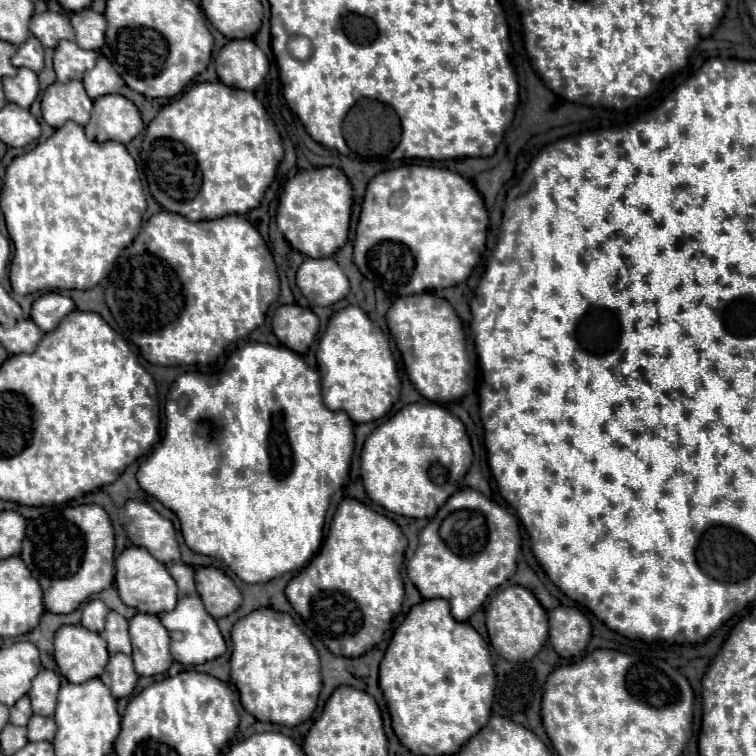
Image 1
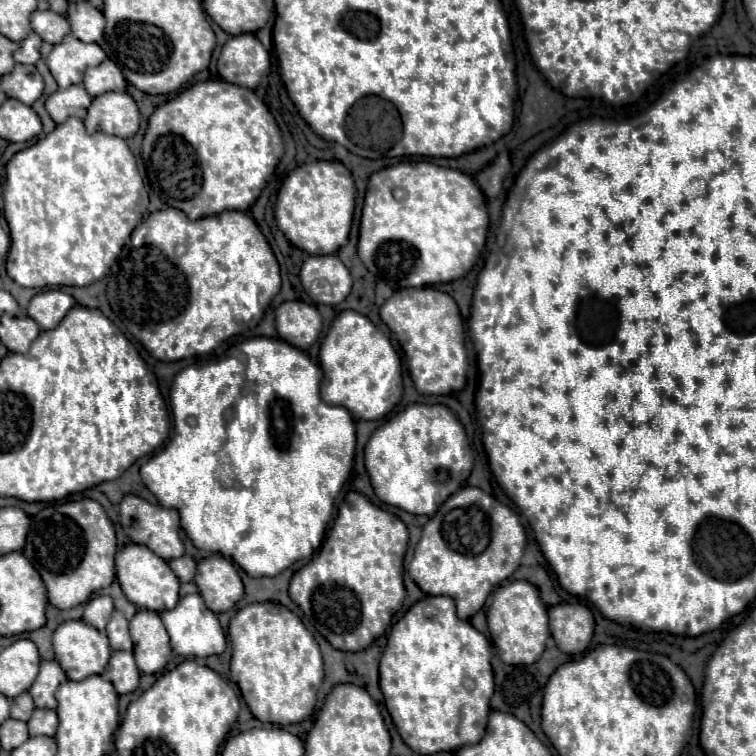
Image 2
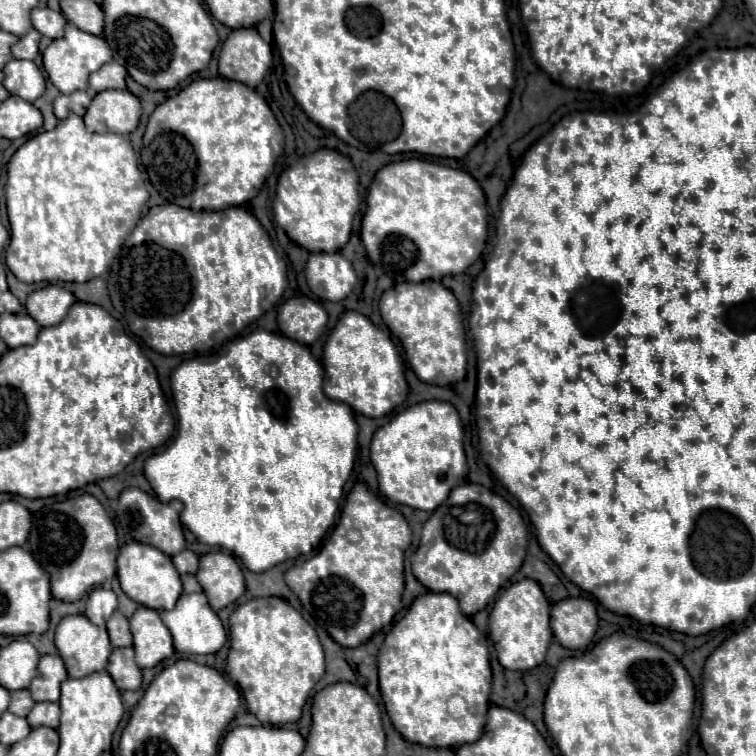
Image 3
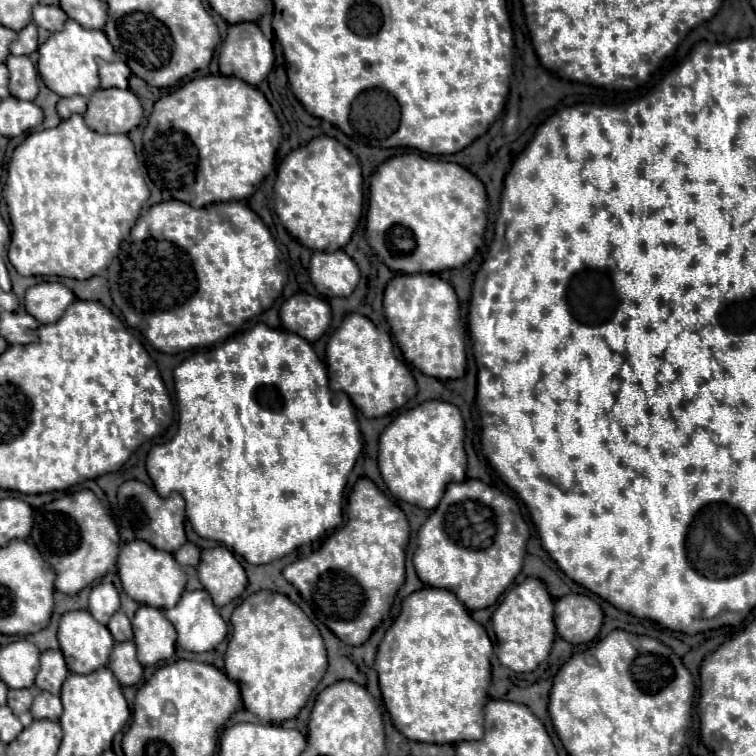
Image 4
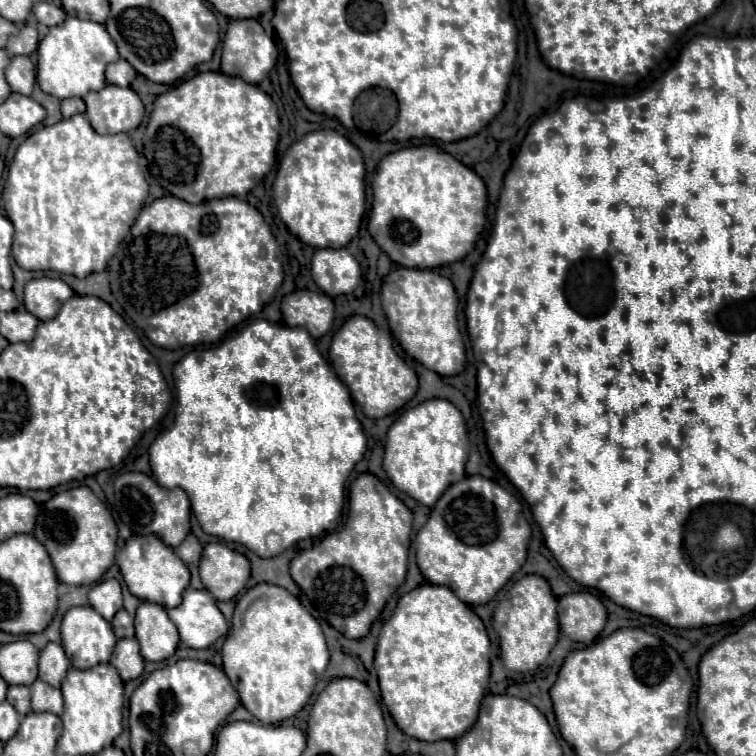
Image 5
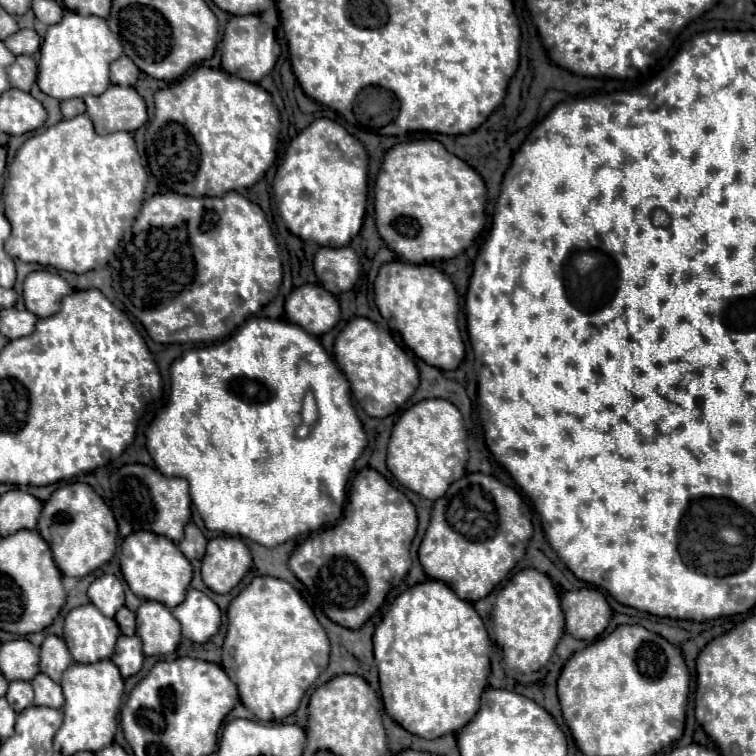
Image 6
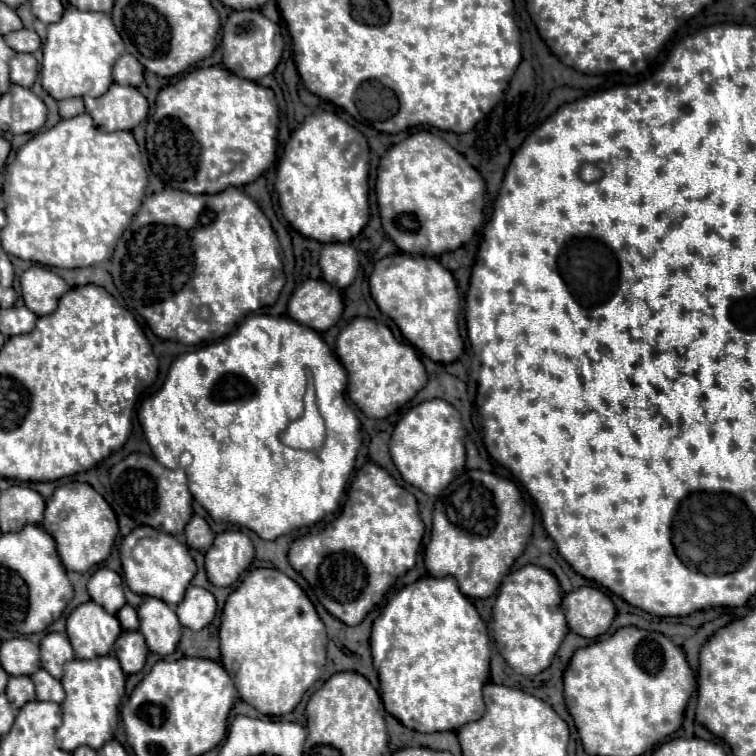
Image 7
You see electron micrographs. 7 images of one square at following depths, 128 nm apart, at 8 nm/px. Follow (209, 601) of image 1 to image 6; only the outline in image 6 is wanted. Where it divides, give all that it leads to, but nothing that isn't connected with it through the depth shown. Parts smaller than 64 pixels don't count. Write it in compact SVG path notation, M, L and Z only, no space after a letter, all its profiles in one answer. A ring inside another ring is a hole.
M220 536L208 542L202 560L202 580L216 594L228 594L250 570L248 546L234 536Z

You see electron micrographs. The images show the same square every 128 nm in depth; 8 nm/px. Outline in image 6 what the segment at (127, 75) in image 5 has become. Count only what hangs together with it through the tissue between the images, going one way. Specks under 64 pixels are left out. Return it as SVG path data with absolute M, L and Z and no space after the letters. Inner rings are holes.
M120 56L116 62L110 64L110 82L118 86L134 86L138 80L140 70L128 56Z

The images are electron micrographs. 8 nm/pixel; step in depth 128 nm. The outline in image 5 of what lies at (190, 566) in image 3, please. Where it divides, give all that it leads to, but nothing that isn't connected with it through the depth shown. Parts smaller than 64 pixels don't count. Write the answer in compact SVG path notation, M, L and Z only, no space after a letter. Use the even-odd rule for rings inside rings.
M188 534L184 544L180 544L180 548L176 548L176 554L186 562L186 564L192 564L192 562L198 562L200 556L202 556L202 546L200 542L196 540L194 534Z

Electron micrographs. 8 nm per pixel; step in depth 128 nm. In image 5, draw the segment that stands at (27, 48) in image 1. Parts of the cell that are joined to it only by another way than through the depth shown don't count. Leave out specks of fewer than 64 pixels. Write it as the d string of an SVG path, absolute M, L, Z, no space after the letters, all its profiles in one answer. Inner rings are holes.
M24 24L20 28L20 32L8 40L6 52L10 56L18 56L18 54L32 54L36 48L38 48L36 26L34 24Z

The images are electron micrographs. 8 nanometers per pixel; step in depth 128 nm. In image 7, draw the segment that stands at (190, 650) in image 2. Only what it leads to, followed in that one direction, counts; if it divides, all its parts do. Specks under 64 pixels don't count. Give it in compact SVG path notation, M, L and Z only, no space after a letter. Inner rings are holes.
M190 586L184 600L178 604L176 614L182 622L182 626L198 632L214 620L214 616L216 616L216 598L212 596L212 592L208 592L204 588Z

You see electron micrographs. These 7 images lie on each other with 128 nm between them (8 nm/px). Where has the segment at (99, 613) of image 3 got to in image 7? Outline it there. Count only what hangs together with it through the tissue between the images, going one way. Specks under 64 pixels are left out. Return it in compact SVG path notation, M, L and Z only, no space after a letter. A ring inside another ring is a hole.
M100 568L92 574L88 580L88 592L96 604L112 614L116 614L126 604L122 578L110 568Z

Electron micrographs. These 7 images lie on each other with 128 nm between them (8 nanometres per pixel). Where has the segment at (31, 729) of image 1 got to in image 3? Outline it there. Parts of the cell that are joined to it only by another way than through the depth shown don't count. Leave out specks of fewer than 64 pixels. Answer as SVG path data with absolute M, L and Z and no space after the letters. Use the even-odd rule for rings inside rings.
M38 702L34 704L32 712L26 716L32 728L40 728L40 726L58 728L58 718L60 718L60 706L56 702Z

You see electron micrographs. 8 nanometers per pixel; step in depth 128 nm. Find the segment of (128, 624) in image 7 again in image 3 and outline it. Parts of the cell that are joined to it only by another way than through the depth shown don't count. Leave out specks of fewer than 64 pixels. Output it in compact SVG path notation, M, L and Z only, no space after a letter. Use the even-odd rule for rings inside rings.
M114 612L110 616L110 620L106 622L108 634L110 634L110 642L112 646L132 646L132 634L130 634L130 626L128 620L124 618L122 612Z

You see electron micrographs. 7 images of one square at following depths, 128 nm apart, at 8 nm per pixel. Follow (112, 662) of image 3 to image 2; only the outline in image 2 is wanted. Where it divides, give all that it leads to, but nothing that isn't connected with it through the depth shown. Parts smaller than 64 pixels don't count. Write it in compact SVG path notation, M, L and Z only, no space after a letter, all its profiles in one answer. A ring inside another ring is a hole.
M112 652L106 668L106 678L110 678L118 694L134 692L138 688L140 672L136 668L132 652Z

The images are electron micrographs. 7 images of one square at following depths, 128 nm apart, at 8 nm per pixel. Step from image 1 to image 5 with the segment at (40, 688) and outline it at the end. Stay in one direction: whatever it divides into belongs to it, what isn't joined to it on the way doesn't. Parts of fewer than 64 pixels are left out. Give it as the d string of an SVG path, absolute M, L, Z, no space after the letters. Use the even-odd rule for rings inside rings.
M54 642L46 644L46 648L40 652L40 660L38 660L38 678L54 688L60 688L68 668L70 668L70 662L68 662L62 646L54 644Z

